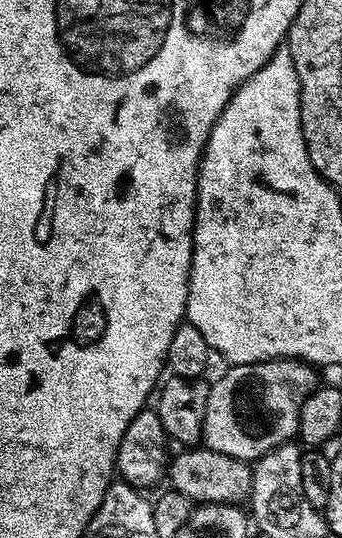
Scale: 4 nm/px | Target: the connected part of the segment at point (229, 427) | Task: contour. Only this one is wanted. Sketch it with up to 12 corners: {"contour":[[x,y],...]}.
{"contour":[[306,361],[229,365],[204,448],[256,463],[297,437],[319,384]]}

